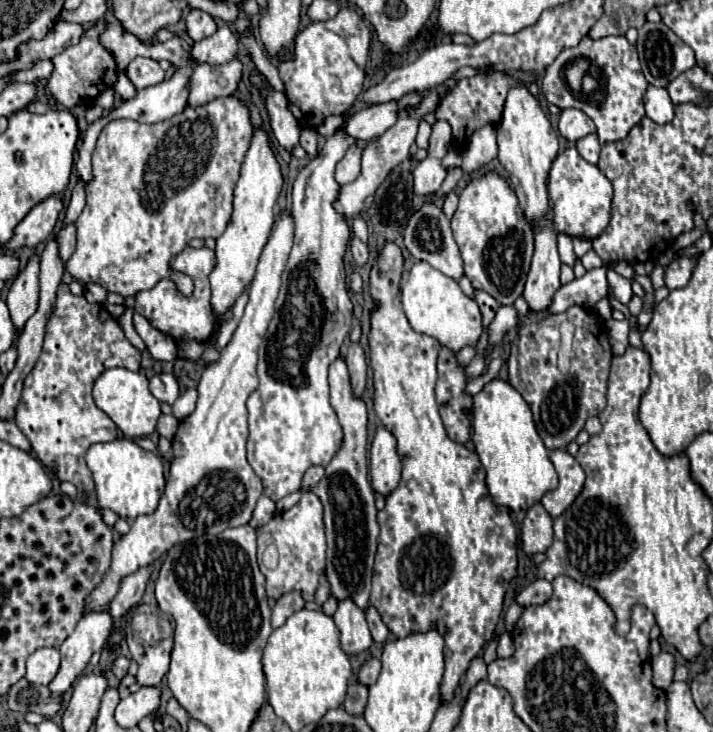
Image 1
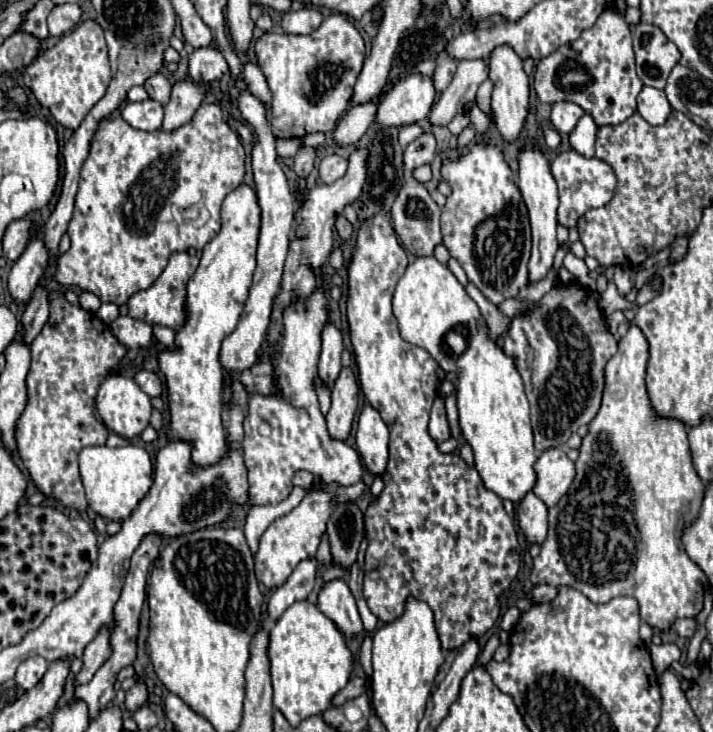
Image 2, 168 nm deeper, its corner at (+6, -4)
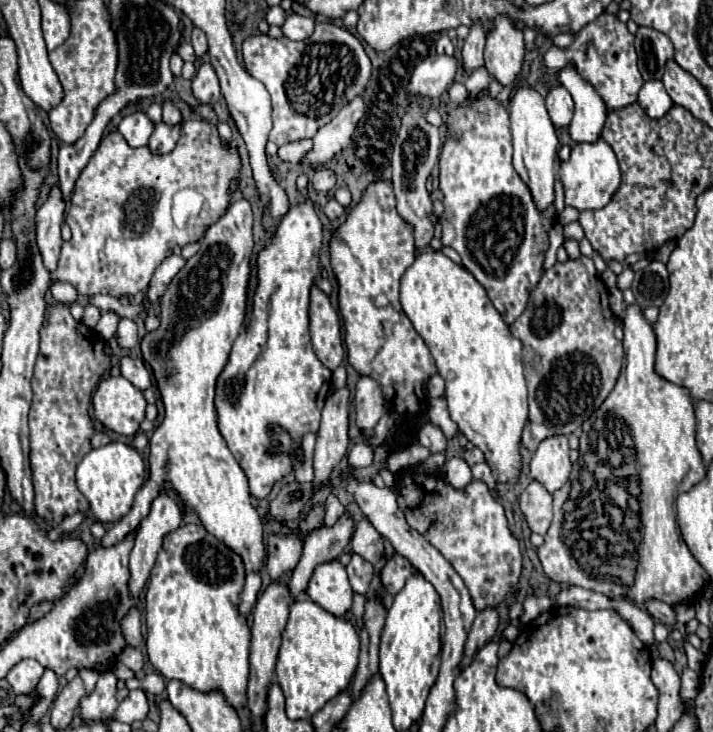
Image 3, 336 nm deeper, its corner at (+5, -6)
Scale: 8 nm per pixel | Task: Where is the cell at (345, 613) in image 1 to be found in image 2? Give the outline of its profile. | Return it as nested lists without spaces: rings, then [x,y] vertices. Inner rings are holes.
[[[334,579],[322,587],[318,595],[318,609],[336,623],[346,639],[354,639],[362,633],[356,601],[342,579]]]

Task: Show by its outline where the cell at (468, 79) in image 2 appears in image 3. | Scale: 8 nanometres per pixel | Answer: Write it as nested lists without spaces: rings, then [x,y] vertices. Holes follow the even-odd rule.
[[[475,21],[469,29],[469,37],[465,39],[463,45],[463,65],[469,71],[475,71],[483,65],[483,47],[485,47],[485,33],[483,25]]]

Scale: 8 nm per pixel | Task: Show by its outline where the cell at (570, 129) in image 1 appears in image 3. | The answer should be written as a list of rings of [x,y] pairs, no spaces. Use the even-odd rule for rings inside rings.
[[[551,87],[545,97],[545,105],[549,111],[549,117],[555,127],[567,127],[571,123],[571,111],[573,111],[573,99],[565,87]]]

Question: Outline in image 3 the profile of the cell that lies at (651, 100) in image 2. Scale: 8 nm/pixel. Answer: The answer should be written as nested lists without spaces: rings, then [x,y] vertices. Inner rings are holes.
[[[647,81],[647,83],[641,87],[637,101],[639,101],[639,105],[643,107],[643,111],[645,111],[651,119],[663,117],[663,115],[671,109],[671,105],[673,105],[673,101],[671,101],[671,97],[667,95],[667,91],[665,91],[665,87],[663,87],[661,81]]]

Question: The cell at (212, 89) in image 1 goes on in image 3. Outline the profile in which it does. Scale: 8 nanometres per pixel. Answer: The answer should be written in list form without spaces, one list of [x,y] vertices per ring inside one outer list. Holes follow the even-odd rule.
[[[161,123],[161,125],[155,127],[155,131],[151,133],[147,147],[149,147],[151,153],[155,153],[155,155],[171,153],[171,151],[175,149],[177,139],[179,139],[179,131],[181,131],[181,125],[167,127],[165,123]]]

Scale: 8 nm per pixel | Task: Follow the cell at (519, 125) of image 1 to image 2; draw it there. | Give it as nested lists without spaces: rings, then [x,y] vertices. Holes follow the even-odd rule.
[[[502,45],[498,49],[494,49],[494,53],[490,55],[488,61],[490,67],[490,79],[494,81],[494,91],[492,91],[492,121],[498,129],[498,133],[502,135],[504,143],[514,143],[522,131],[524,131],[524,123],[528,117],[528,107],[530,107],[530,89],[528,89],[528,77],[522,69],[522,59],[508,47]]]

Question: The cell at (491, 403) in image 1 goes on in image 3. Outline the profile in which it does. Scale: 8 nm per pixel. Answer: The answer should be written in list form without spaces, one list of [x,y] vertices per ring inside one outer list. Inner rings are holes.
[[[423,251],[401,277],[401,305],[413,327],[425,339],[439,375],[445,379],[445,397],[451,419],[459,425],[465,437],[477,445],[491,469],[497,469],[499,481],[515,481],[521,467],[519,435],[527,423],[527,387],[521,363],[521,341],[511,335],[507,323],[493,307],[485,287],[459,263],[445,257],[441,251]]]

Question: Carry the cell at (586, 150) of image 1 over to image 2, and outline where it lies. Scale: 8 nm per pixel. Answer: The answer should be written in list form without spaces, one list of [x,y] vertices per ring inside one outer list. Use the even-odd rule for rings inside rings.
[[[584,115],[576,129],[570,133],[570,145],[576,153],[580,153],[582,157],[590,159],[594,157],[594,143],[596,143],[596,133],[598,133],[598,127],[594,125],[592,117],[590,115]]]

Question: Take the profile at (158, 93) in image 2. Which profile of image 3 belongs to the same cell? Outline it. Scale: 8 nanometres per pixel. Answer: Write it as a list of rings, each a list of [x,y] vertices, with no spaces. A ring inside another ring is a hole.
[[[169,101],[163,103],[163,123],[167,123],[169,127],[183,123],[183,117],[181,117],[179,109],[173,103],[169,103]]]

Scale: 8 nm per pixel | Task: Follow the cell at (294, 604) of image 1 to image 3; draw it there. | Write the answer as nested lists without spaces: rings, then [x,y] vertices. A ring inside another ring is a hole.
[[[345,511],[335,525],[323,525],[319,529],[315,529],[313,533],[309,533],[309,537],[305,539],[303,545],[303,555],[301,561],[297,563],[291,579],[289,579],[289,589],[293,593],[293,597],[301,591],[305,591],[309,579],[311,579],[311,571],[319,565],[325,563],[327,559],[339,557],[347,543],[351,541],[353,535],[353,519],[351,515]]]

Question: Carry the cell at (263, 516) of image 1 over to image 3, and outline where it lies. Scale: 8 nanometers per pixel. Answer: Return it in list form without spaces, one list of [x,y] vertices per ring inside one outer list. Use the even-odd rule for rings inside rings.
[[[249,573],[247,579],[245,579],[245,585],[243,585],[243,591],[241,591],[241,603],[239,603],[239,615],[241,617],[249,617],[251,615],[251,609],[257,601],[257,593],[259,593],[259,587],[261,587],[261,577],[259,573]]]

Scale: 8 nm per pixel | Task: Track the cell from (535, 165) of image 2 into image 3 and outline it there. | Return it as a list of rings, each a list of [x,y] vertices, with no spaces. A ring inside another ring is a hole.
[[[527,83],[519,85],[515,95],[509,99],[509,121],[511,121],[511,135],[513,135],[513,167],[519,177],[527,183],[533,193],[533,199],[539,209],[547,209],[555,195],[553,195],[553,181],[555,181],[555,159],[559,139],[555,135],[555,127],[547,115],[543,97]]]

